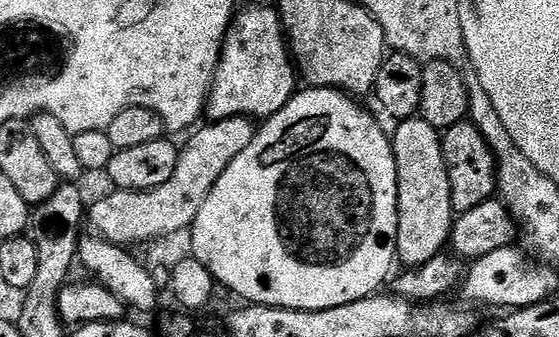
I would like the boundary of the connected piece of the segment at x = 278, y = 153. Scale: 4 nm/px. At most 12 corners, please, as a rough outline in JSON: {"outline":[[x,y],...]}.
{"outline":[[304,87],[189,237],[247,304],[329,310],[397,264],[391,136]]}

